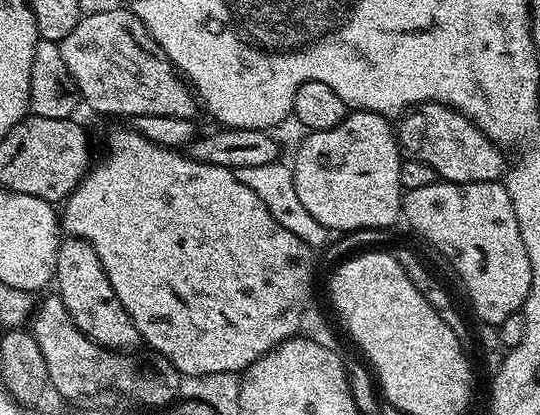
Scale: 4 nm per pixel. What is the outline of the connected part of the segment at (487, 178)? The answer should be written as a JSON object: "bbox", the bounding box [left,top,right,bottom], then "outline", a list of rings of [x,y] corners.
{"bbox":[397,102,505,182],"outline":[[[424,102],[416,105],[410,112],[404,113],[401,121],[403,123],[397,126],[400,151],[406,157],[416,158],[425,164],[429,164],[429,168],[433,168],[439,173],[442,181],[498,182],[504,177],[505,165],[503,166],[502,154],[504,151],[496,143],[490,142],[487,139],[487,134],[481,132],[481,128],[471,118],[465,117],[459,110],[440,102]]]}

